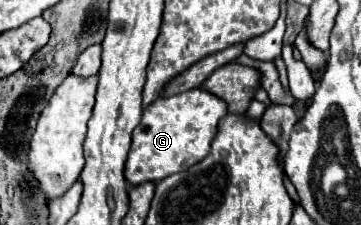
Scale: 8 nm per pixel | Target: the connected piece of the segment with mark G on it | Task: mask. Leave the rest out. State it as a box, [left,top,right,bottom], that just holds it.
[125,89,227,185]

